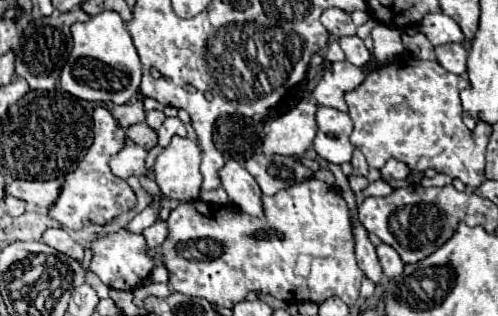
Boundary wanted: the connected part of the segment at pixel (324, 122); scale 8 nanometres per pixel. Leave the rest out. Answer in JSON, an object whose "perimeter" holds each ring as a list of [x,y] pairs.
{"perimeter":[[[318,106],[316,110],[318,132],[314,138],[314,150],[328,162],[344,164],[350,162],[354,146],[350,144],[352,122],[346,112],[336,108]]]}

